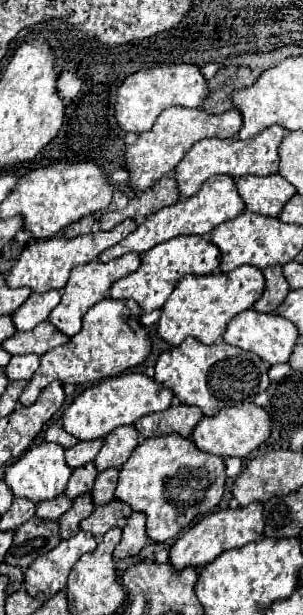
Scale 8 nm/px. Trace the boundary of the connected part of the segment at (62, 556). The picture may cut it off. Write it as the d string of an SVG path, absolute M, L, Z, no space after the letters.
M79 531L71 539L61 541L55 549L51 549L47 555L41 555L29 565L25 571L25 585L29 595L43 593L47 599L51 599L55 593L63 591L67 585L67 577L79 557L83 553L91 553L97 549L97 541L93 535Z

